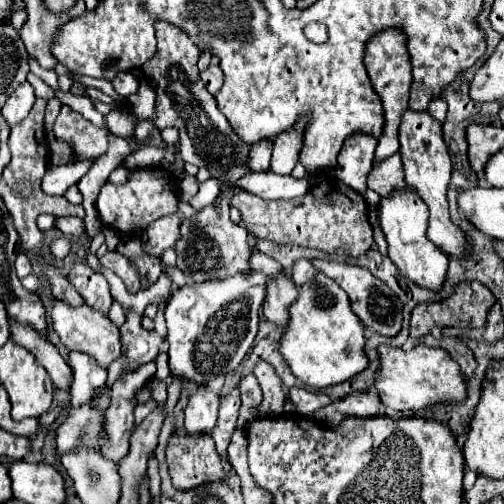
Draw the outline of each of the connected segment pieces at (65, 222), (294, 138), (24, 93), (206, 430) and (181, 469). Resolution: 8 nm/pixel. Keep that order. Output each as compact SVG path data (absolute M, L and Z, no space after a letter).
M66 216L56 218L56 228L68 238L84 234L84 222L80 218L66 218Z
M292 130L292 134L282 134L280 140L276 140L272 152L270 172L288 176L296 166L296 150L300 150L300 130Z
M28 82L24 86L20 86L20 90L16 90L16 94L12 94L12 98L8 98L8 102L4 104L2 116L10 124L10 128L20 124L28 116L34 102L36 102L36 96Z
M198 388L186 406L186 432L190 436L210 434L218 420L218 396L208 388Z
M174 434L166 448L166 462L172 484L180 492L228 478L210 436L188 438L188 434Z

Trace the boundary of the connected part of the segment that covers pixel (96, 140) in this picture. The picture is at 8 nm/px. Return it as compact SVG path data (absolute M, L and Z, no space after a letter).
M62 106L53 132L56 138L64 138L66 142L72 142L76 161L96 160L106 153L108 147L106 128L98 128L90 124L82 114L74 112L68 106Z

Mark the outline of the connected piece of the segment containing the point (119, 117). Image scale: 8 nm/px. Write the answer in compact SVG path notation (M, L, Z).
M112 110L108 116L106 116L106 124L108 128L118 134L118 136L132 136L134 132L134 122L138 118L134 114L124 114L124 112L118 112L118 110Z

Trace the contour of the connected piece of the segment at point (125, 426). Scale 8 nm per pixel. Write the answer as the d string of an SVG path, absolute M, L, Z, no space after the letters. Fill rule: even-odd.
M155 361L144 364L140 370L134 370L132 374L124 374L120 382L116 382L110 390L112 404L106 410L104 418L104 438L100 442L100 454L106 460L118 462L128 454L130 448L130 436L134 430L134 394L138 388L142 388L156 372Z

